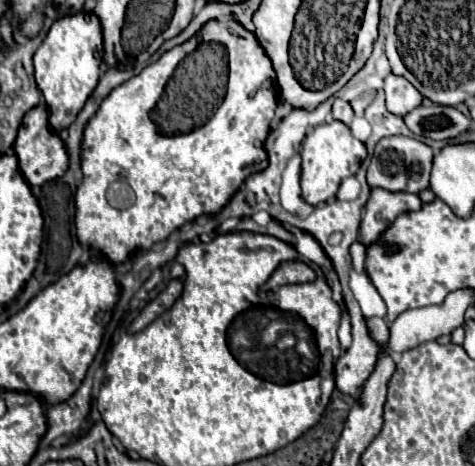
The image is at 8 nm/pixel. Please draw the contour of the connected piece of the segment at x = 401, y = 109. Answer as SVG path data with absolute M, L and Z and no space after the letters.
M389 73L385 77L383 91L387 95L387 109L393 115L403 117L407 111L419 107L421 101L423 101L421 93L405 77L399 77L399 75L393 75L393 73Z

